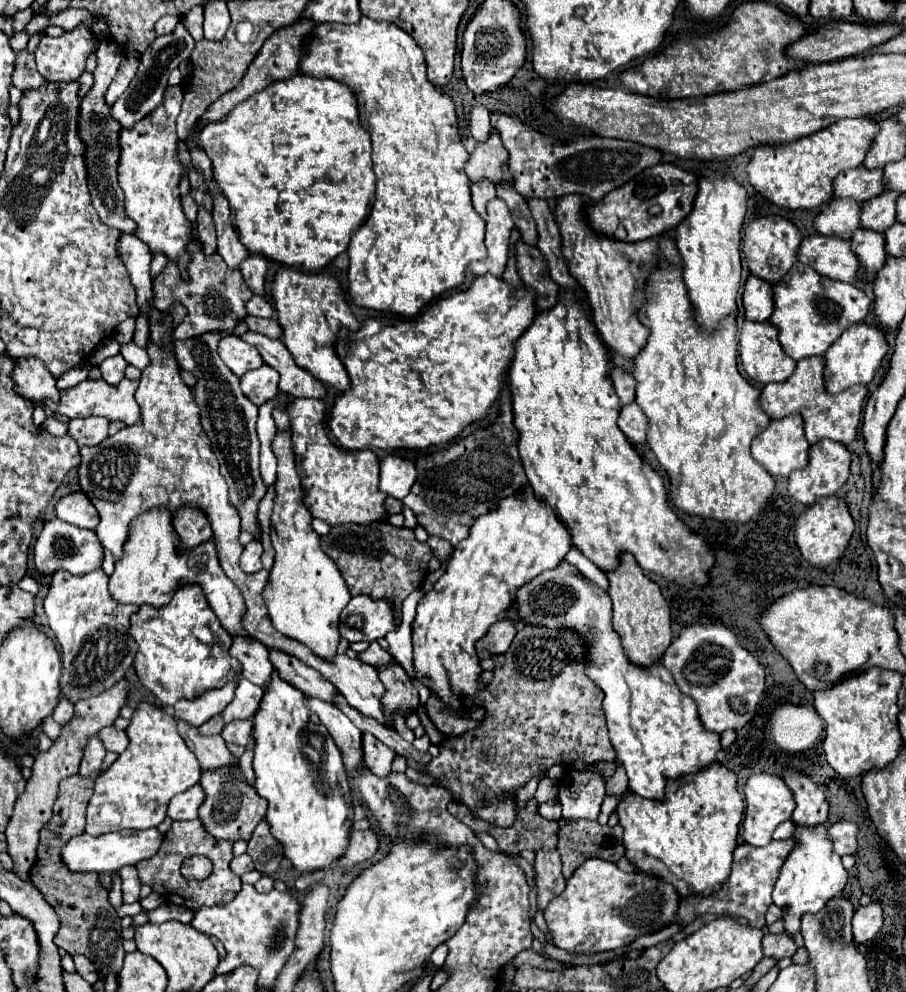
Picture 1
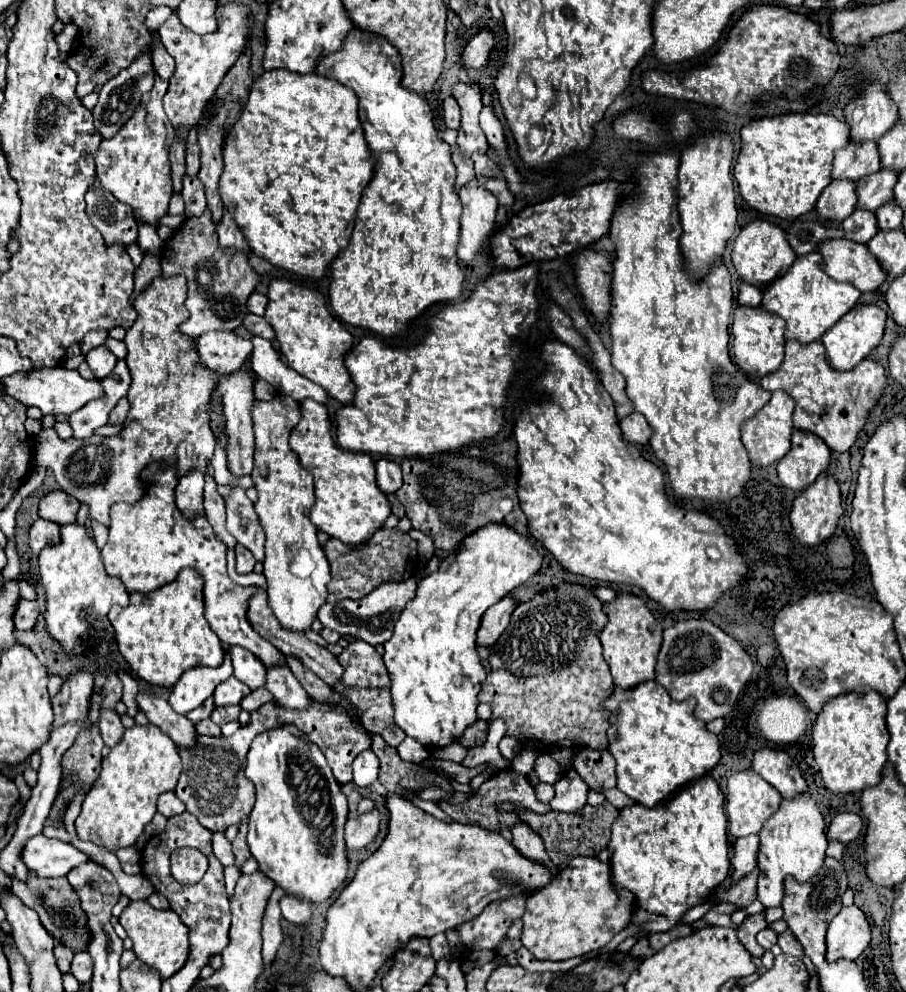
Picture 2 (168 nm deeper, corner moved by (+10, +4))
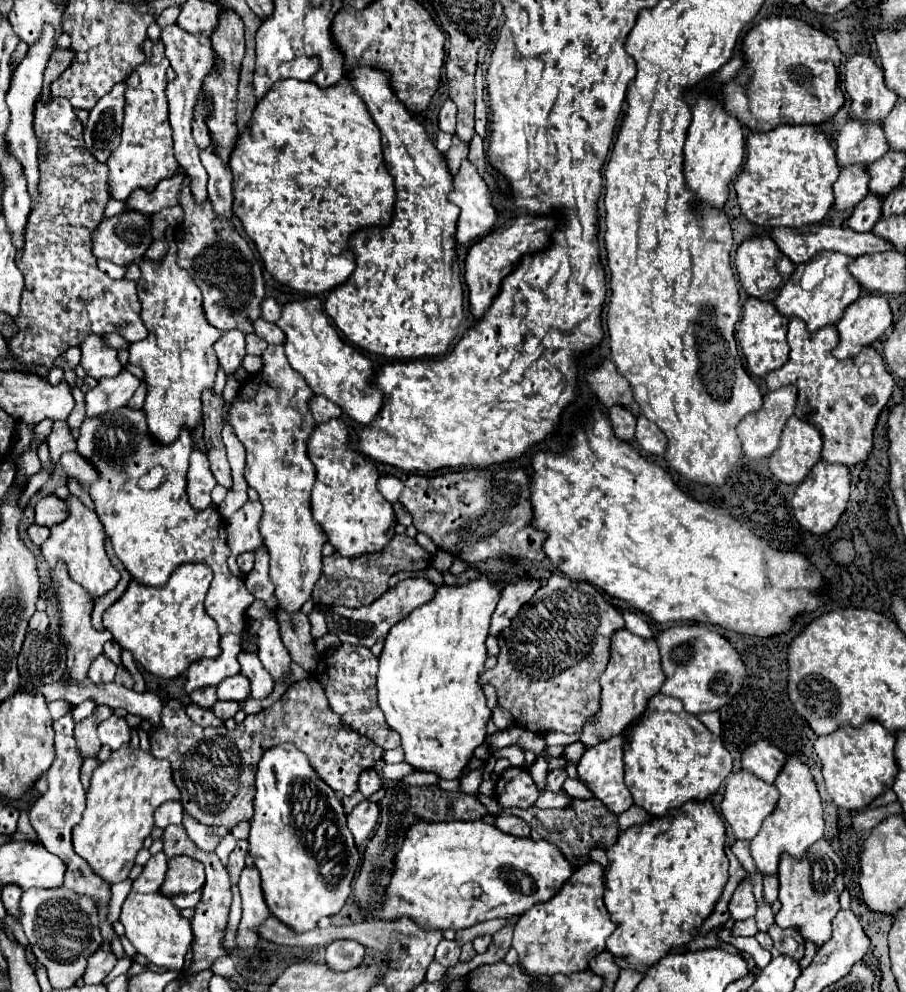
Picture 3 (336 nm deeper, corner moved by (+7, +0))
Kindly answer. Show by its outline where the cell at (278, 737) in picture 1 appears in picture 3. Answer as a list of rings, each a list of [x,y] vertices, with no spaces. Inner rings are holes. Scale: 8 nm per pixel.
[[[281,743],[263,753],[257,767],[257,793],[255,813],[251,819],[249,853],[255,859],[255,867],[261,873],[263,895],[271,915],[295,933],[305,933],[317,927],[321,917],[331,917],[341,911],[349,893],[351,881],[359,865],[359,851],[347,829],[345,809],[339,795],[319,779],[311,769],[307,757],[293,745]]]

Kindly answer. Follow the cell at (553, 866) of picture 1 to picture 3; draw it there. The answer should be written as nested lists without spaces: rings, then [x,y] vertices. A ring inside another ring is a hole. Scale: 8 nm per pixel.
[[[497,815],[495,817],[495,827],[501,829],[503,833],[511,833],[511,835],[517,835],[517,837],[529,837],[529,825],[519,819],[519,817],[513,817],[513,815]]]

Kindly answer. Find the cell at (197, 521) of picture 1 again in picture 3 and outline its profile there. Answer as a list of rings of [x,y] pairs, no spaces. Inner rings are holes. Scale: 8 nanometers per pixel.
[[[195,449],[189,459],[189,473],[187,473],[187,495],[189,503],[195,509],[205,509],[211,503],[211,491],[217,485],[211,469],[209,459],[203,451]]]

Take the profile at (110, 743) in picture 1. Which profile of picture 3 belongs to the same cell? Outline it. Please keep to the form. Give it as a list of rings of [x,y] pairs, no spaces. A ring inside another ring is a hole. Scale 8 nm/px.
[[[111,715],[109,719],[101,721],[97,727],[97,735],[101,739],[101,743],[109,745],[113,751],[117,751],[121,745],[129,743],[131,739],[131,727],[127,725],[125,719]]]

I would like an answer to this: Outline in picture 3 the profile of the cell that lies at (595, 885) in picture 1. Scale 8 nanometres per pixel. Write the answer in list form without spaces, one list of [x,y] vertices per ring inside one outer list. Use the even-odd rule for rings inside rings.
[[[587,861],[553,899],[533,905],[519,917],[515,923],[513,949],[519,955],[519,965],[529,975],[587,971],[589,961],[605,951],[605,941],[613,931],[615,923],[603,903],[603,867],[595,861]]]

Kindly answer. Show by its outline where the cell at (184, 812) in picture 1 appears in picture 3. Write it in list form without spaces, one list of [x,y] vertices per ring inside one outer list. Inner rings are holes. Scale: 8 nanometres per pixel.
[[[167,801],[155,813],[155,827],[165,829],[171,823],[181,823],[181,819],[183,819],[181,803],[179,801]]]

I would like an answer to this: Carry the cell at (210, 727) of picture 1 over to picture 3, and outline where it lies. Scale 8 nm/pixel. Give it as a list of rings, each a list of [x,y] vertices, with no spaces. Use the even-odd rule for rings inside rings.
[[[199,689],[199,691],[193,691],[193,693],[191,693],[191,701],[195,701],[197,705],[209,709],[209,707],[213,707],[213,703],[217,701],[215,689]]]

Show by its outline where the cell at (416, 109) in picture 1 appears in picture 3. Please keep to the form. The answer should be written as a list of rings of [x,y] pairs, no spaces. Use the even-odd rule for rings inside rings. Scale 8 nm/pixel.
[[[353,69],[347,75],[349,83],[355,87],[359,97],[365,101],[375,125],[383,137],[383,155],[387,169],[395,179],[395,215],[387,227],[369,227],[353,235],[351,247],[355,253],[357,269],[345,285],[335,287],[327,301],[325,313],[335,321],[339,331],[353,343],[369,353],[387,359],[417,359],[417,357],[443,357],[459,331],[463,319],[463,285],[461,269],[457,261],[457,241],[455,225],[459,217],[457,205],[447,201],[453,187],[451,173],[443,155],[435,149],[433,141],[427,137],[421,123],[417,123],[411,113],[397,101],[389,89],[389,73],[379,69]]]

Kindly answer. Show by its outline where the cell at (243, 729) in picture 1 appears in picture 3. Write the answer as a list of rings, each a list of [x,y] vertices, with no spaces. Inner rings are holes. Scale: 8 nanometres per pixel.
[[[217,701],[215,705],[213,705],[213,713],[219,717],[219,719],[229,719],[229,717],[233,717],[235,713],[239,711],[239,703],[237,701],[225,701],[225,703],[221,703],[221,701]]]

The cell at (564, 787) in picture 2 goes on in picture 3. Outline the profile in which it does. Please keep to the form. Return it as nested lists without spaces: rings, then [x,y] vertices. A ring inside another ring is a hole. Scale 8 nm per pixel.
[[[543,791],[539,795],[539,799],[535,801],[535,807],[539,807],[539,809],[561,809],[561,807],[565,807],[569,803],[571,803],[571,797],[565,791],[559,791],[559,793]]]

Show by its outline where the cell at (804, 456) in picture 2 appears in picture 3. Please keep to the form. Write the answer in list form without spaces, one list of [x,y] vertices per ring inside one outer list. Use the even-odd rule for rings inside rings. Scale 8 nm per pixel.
[[[793,415],[781,431],[779,447],[769,457],[769,469],[779,481],[799,485],[821,459],[821,447],[821,433]]]

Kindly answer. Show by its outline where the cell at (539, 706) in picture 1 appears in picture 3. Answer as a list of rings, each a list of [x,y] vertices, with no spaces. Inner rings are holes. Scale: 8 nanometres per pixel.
[[[551,575],[547,585],[541,587],[531,597],[531,601],[521,607],[517,617],[513,617],[511,627],[501,631],[501,651],[497,655],[497,665],[481,673],[481,683],[491,683],[497,689],[497,703],[513,715],[515,725],[533,733],[577,733],[599,709],[599,677],[603,675],[609,661],[611,635],[623,627],[625,621],[619,609],[613,607],[613,603],[609,603],[595,585]]]

